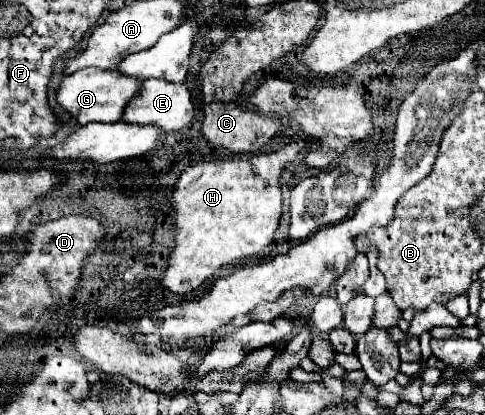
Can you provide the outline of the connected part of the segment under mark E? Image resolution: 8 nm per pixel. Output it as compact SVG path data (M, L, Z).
M146 79L142 83L142 93L128 101L120 121L126 121L130 125L134 123L136 125L158 125L158 129L162 129L164 133L170 133L170 131L180 131L188 127L192 119L194 119L194 105L190 99L190 87L186 83L174 85L174 83L166 83L158 79Z

